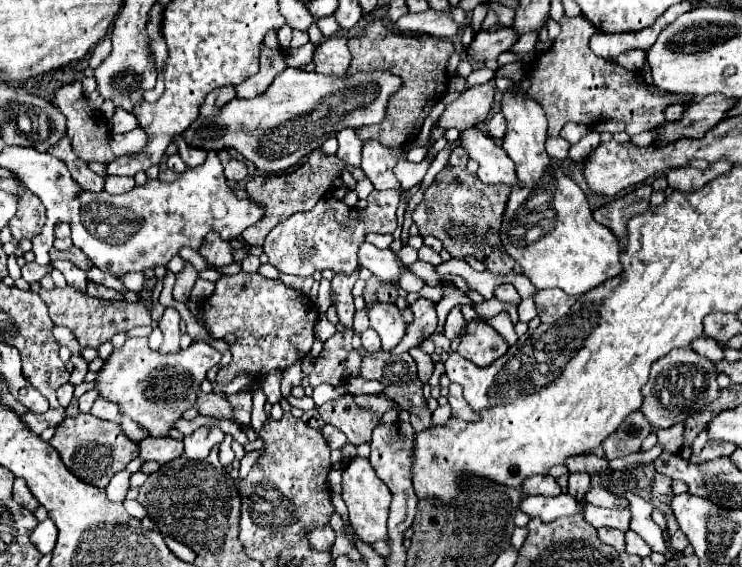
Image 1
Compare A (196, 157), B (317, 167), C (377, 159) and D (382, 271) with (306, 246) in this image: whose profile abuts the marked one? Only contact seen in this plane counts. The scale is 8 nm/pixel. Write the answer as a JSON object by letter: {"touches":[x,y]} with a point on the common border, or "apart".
{"A":"apart","B":{"touches":[293,214]},"C":{"touches":[387,189]},"D":{"touches":[357,253]}}

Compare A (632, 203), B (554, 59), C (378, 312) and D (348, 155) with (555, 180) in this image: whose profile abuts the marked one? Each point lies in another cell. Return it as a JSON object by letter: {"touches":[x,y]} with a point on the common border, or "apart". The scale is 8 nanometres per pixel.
{"A":{"touches":[608,229]},"B":{"touches":[542,109]},"C":"apart","D":"apart"}

